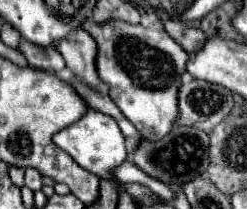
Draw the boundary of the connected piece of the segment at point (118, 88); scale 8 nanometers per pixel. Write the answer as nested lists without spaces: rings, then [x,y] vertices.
[[[89,18],[83,22],[83,30],[93,34],[99,44],[97,72],[101,80],[109,84],[111,100],[143,138],[155,142],[167,136],[179,116],[179,86],[189,54],[165,32],[161,22],[145,28],[115,20],[97,24]]]

